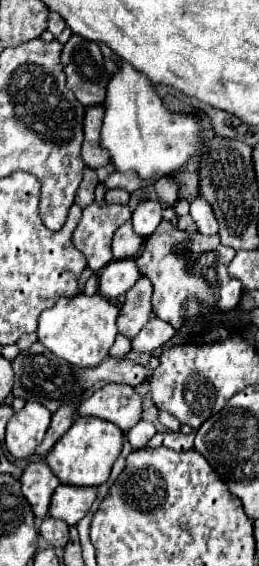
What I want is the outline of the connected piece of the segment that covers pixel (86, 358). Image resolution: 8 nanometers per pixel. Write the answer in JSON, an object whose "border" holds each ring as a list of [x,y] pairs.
{"border":[[[78,293],[72,299],[60,299],[54,307],[46,309],[38,319],[38,341],[48,347],[56,357],[66,359],[76,367],[96,367],[108,357],[108,351],[118,333],[116,329],[118,307],[96,293],[92,297]]]}

